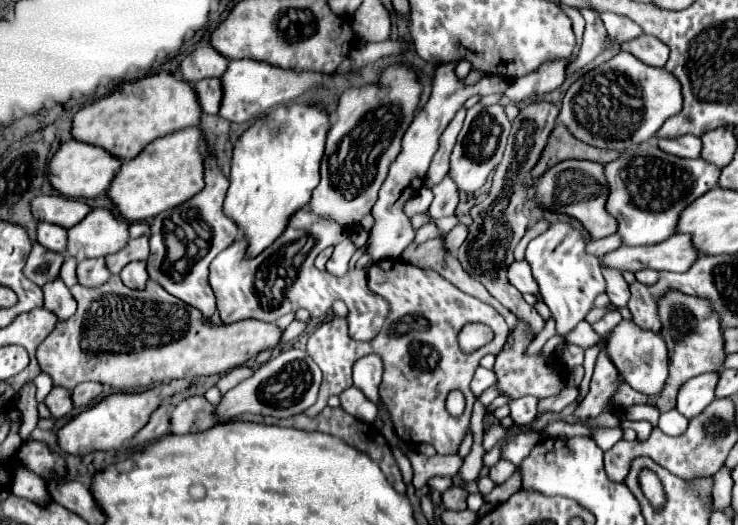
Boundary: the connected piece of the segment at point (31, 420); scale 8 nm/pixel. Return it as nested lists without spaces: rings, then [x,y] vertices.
[[[27,382],[21,392],[17,394],[17,408],[23,412],[23,422],[21,422],[21,428],[19,428],[19,436],[23,442],[27,442],[31,438],[31,432],[33,428],[37,426],[37,402],[35,402],[35,384],[33,382]]]

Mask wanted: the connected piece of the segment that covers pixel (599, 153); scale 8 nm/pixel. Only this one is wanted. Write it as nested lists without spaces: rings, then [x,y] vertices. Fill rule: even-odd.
[[[557,124],[555,130],[551,132],[549,144],[543,150],[541,160],[537,162],[537,168],[533,168],[533,176],[543,176],[549,168],[553,168],[553,164],[559,164],[563,160],[593,160],[599,164],[609,164],[609,160],[615,160],[619,156],[619,152],[609,152],[603,148],[593,148],[591,144],[585,144],[581,140],[577,140],[563,124]]]

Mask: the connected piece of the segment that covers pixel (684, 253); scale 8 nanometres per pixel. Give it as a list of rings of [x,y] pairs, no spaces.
[[[675,234],[669,240],[651,246],[621,246],[601,258],[603,266],[617,270],[667,270],[667,272],[687,272],[693,262],[701,256],[697,248],[693,248],[691,236]]]

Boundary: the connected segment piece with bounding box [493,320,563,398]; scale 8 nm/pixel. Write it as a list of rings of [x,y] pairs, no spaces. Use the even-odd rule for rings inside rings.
[[[519,320],[517,328],[509,332],[503,350],[497,354],[497,362],[493,370],[499,380],[499,390],[511,398],[521,398],[527,394],[537,398],[547,398],[547,396],[557,396],[557,392],[563,390],[563,372],[557,364],[553,364],[553,358],[545,356],[543,352],[527,354],[527,348],[533,342],[533,338],[535,336],[529,336],[529,332],[525,332],[525,324],[521,324]]]

